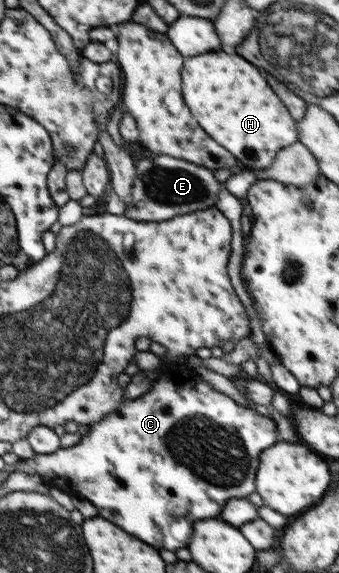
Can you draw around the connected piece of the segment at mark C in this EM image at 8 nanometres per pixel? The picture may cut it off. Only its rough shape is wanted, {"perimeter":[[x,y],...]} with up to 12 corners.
{"perimeter":[[169,364],[20,460],[142,542],[252,494],[269,415]]}

